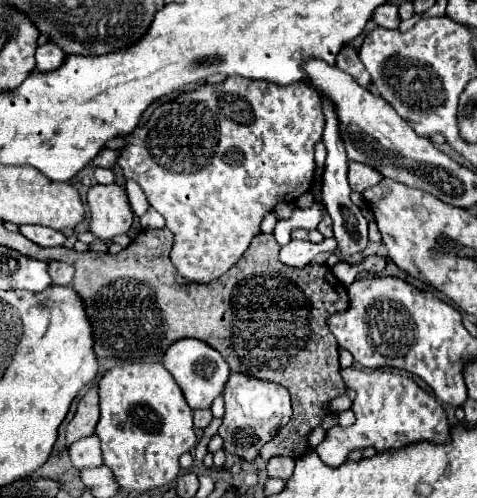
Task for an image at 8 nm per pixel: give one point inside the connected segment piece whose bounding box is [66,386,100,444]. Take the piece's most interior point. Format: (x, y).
(83, 424)

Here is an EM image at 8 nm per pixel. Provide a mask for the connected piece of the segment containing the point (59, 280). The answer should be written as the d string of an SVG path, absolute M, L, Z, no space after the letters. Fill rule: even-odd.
M54 260L54 262L48 264L48 274L50 274L54 284L70 284L72 276L74 276L74 268L66 262Z

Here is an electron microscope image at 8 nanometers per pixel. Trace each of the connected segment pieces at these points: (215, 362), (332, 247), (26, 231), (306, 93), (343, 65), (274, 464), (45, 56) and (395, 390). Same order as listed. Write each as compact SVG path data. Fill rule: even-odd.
M184 338L184 340L174 342L166 350L164 366L174 376L174 380L178 382L178 386L182 388L184 398L186 398L186 402L188 402L188 406L192 410L210 408L212 402L214 402L214 398L222 394L224 384L226 384L226 380L230 376L228 362L222 358L222 354L218 350L214 350L212 346L208 346L206 342L196 340L196 338Z
M326 238L322 244L310 244L310 242L296 242L296 240L292 240L290 244L282 246L280 262L290 266L290 268L304 268L318 254L328 252L328 250L336 252L336 240L334 238Z
M21 225L19 231L29 240L40 246L62 246L66 242L66 236L58 230L50 230L44 226Z
M228 76L224 82L202 84L194 92L180 94L174 100L170 100L168 104L162 104L160 108L156 108L152 112L152 116L148 118L148 122L144 126L138 126L126 138L126 146L118 154L118 166L124 170L126 178L140 184L150 206L164 216L166 228L174 232L176 238L174 238L174 246L170 252L170 260L174 262L176 270L188 280L210 282L210 280L222 276L246 252L250 240L260 232L260 222L262 222L262 216L266 212L272 212L280 200L282 202L296 202L298 196L306 194L312 188L314 170L316 170L314 146L322 140L324 126L326 126L326 118L322 112L320 96L318 96L318 92L308 88L306 82L298 82L298 84L290 84L290 86L278 86L278 84L270 84L266 80L242 80L242 76Z
M346 46L338 56L336 56L336 66L344 72L348 72L350 76L356 78L358 84L362 86L368 86L370 84L370 76L366 72L366 68L362 66L362 62L358 60L358 52L350 46Z
M274 456L274 458L270 458L266 470L268 470L268 476L272 476L272 478L288 480L294 472L294 460L288 456Z
M46 42L36 50L36 72L52 72L64 64L64 54L56 44Z
M384 370L368 372L364 376L364 382L356 390L352 410L356 414L356 422L348 428L332 426L330 430L326 430L326 438L314 448L320 460L328 466L340 466L354 448L362 450L366 446L374 446L378 452L382 452L422 440L434 444L444 444L450 440L450 424L444 408L436 402L434 396L430 396L414 380L402 374Z

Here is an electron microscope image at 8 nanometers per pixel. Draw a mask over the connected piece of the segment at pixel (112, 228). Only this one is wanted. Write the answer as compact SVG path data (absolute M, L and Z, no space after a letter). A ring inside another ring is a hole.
M96 184L88 192L90 232L100 240L112 240L126 234L132 226L132 210L126 190L118 184Z

